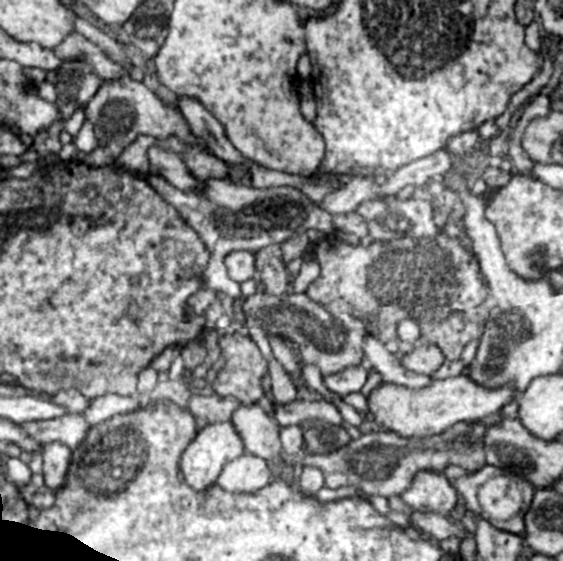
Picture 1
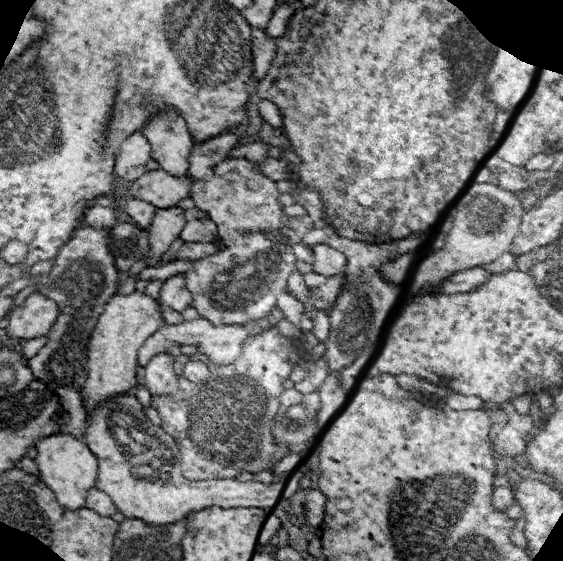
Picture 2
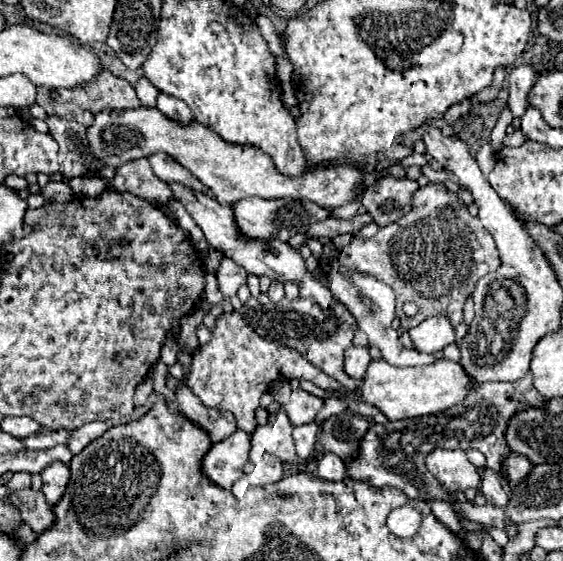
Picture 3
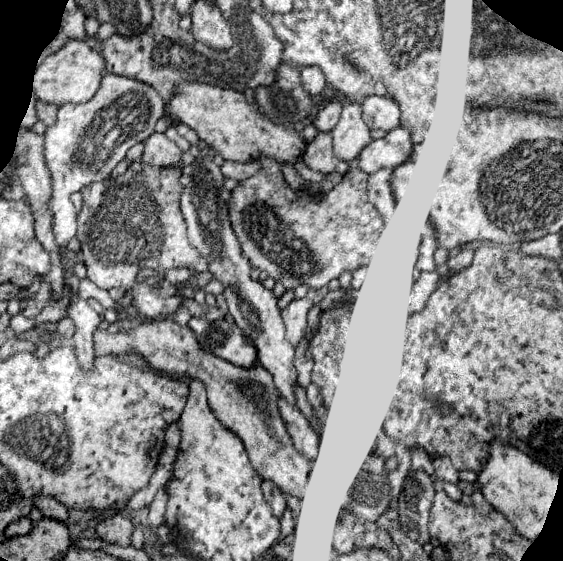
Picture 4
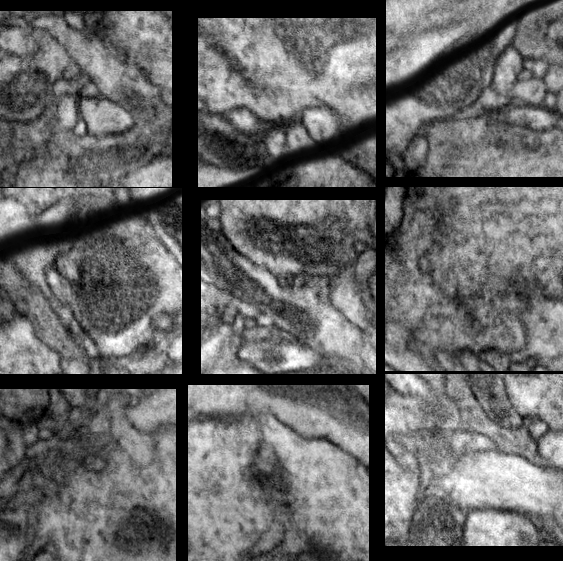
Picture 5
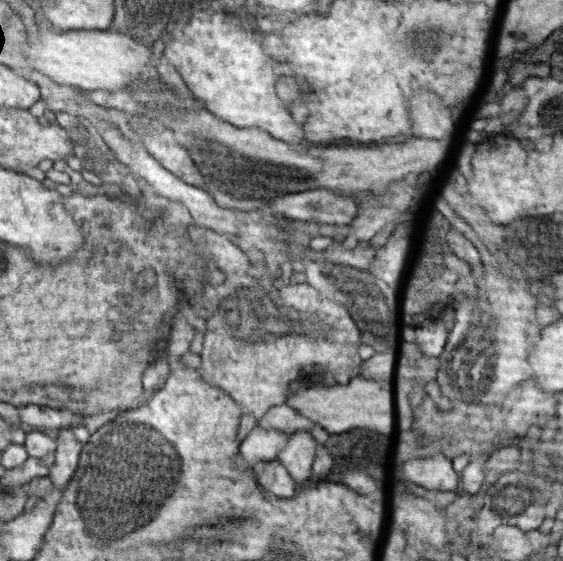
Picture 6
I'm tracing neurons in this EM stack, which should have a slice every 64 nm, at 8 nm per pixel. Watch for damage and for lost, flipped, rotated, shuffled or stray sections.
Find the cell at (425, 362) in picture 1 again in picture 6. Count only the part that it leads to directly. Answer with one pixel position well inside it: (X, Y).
(431, 338)

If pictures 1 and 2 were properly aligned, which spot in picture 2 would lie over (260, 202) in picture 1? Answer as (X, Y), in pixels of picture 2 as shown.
(373, 314)

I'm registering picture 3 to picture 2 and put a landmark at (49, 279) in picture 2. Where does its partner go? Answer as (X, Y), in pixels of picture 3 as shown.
(407, 477)

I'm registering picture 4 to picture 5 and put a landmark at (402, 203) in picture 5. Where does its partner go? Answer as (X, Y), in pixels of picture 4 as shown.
(431, 293)

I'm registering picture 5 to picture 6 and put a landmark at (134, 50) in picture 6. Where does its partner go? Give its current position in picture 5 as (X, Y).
(444, 490)

